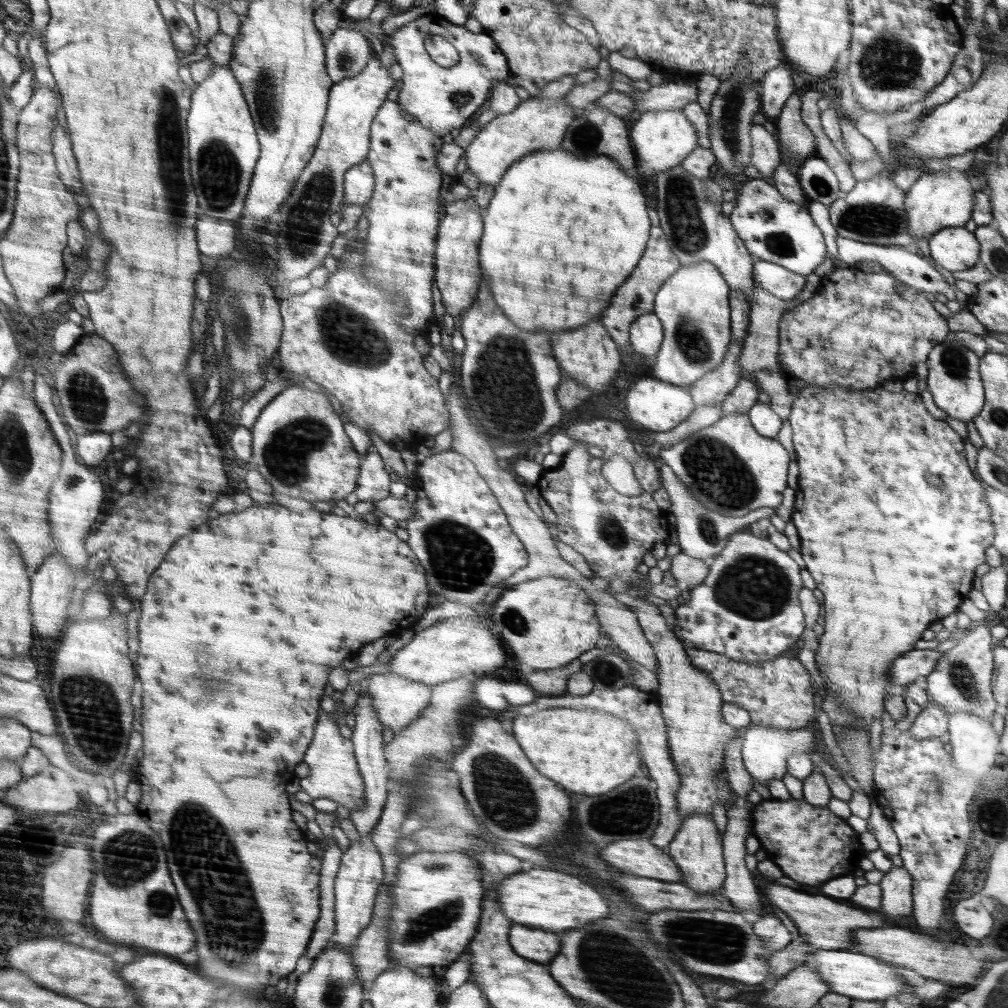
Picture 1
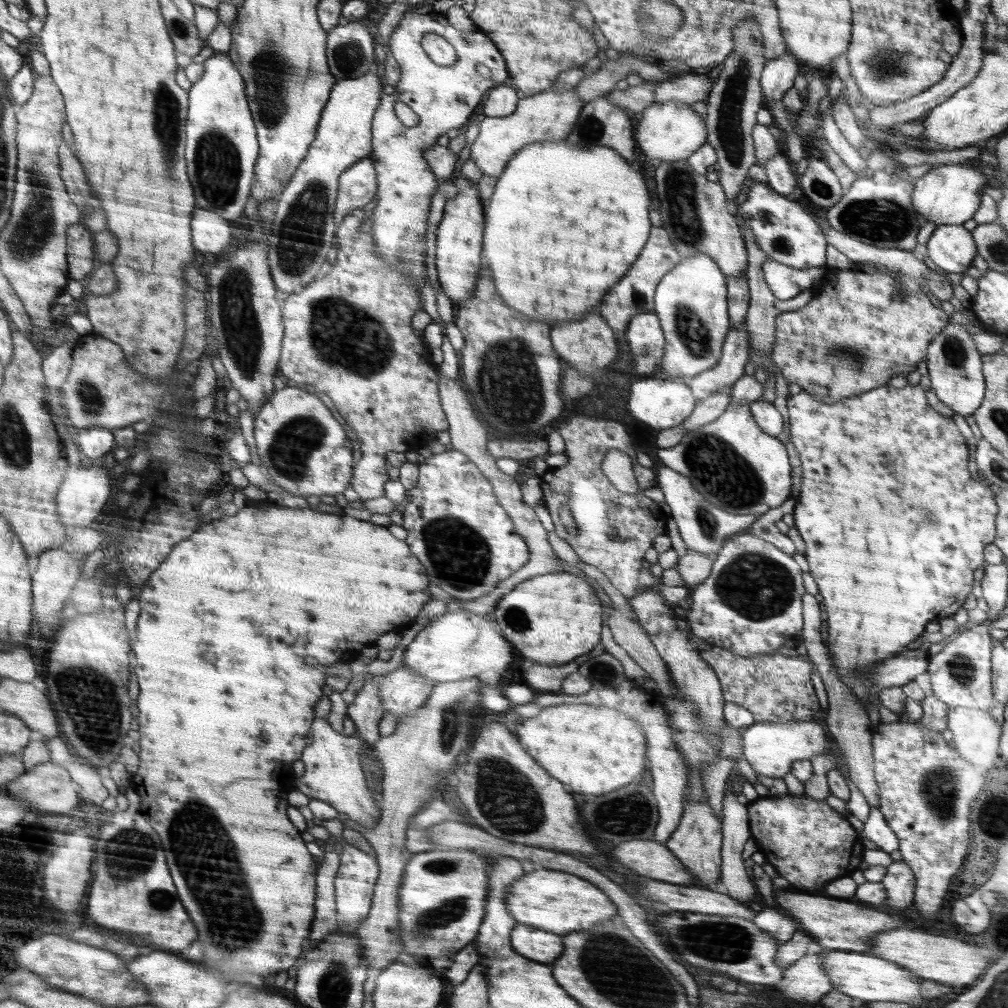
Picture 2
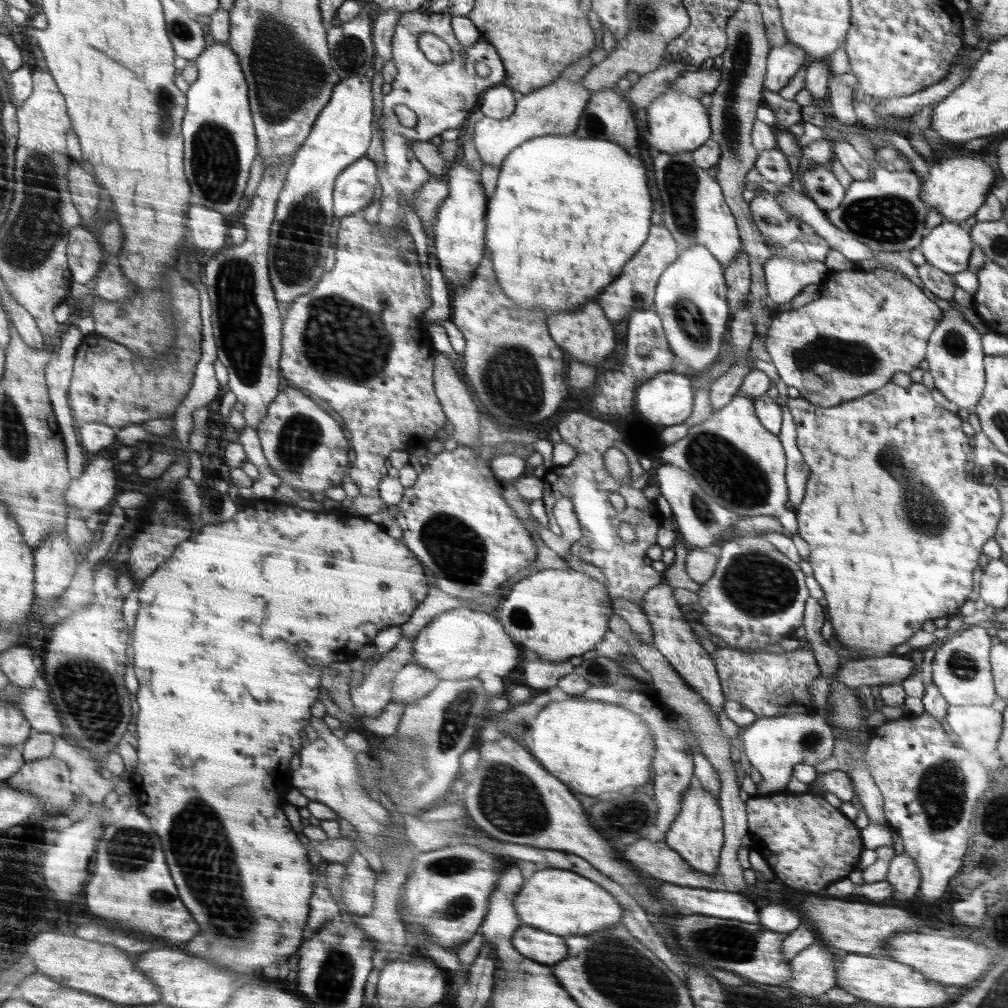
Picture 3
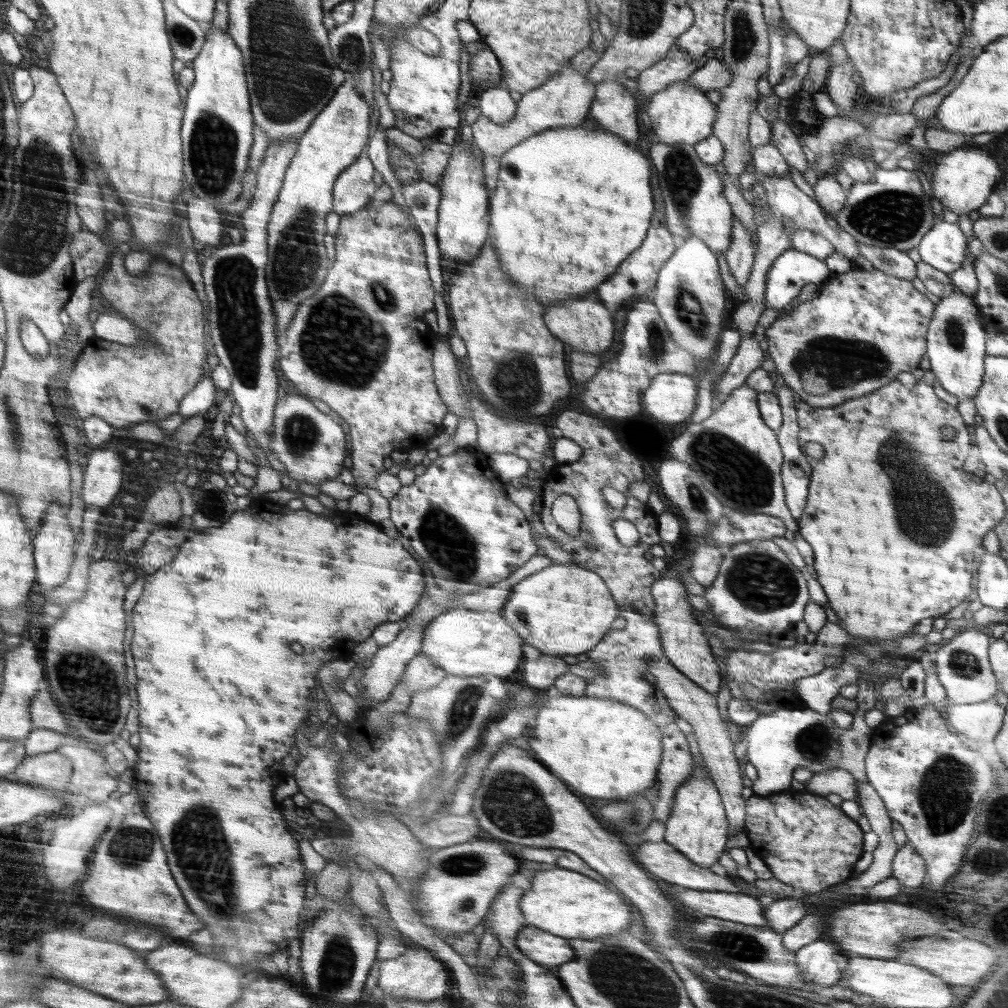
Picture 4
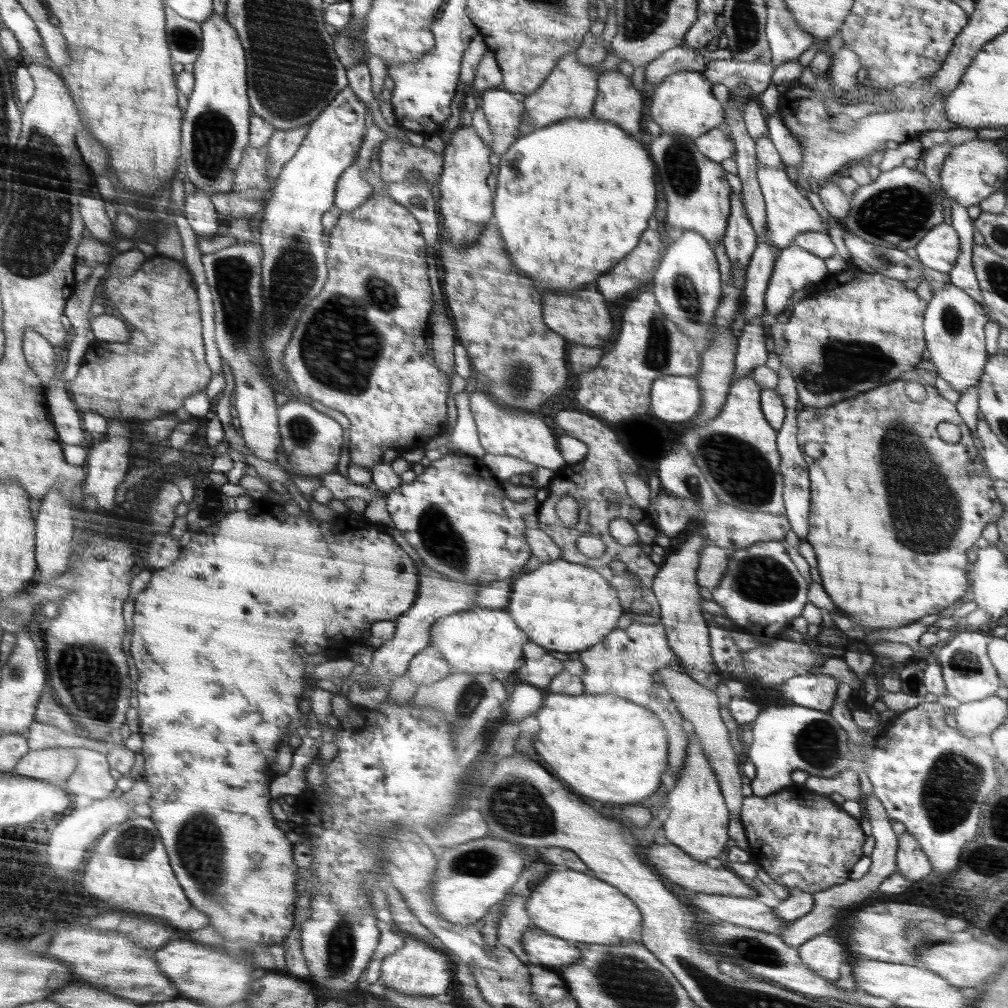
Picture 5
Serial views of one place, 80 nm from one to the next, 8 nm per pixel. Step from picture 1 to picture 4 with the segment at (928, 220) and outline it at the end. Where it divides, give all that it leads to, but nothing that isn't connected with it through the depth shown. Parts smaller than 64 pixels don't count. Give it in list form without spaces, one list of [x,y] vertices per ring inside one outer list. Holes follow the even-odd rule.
[[[964,148],[949,150],[936,166],[934,174],[926,179],[927,190],[933,198],[940,201],[944,208],[954,214],[969,214],[983,207],[992,194],[992,190],[1002,180],[1000,164],[980,148]]]

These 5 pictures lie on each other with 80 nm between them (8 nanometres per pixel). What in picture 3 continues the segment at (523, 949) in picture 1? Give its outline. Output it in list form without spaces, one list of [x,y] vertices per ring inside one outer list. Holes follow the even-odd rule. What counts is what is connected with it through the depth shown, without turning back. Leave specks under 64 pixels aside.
[[[524,926],[520,932],[516,932],[516,948],[520,948],[520,952],[524,952],[524,956],[530,960],[540,960],[540,964],[552,966],[568,956],[564,938],[530,926]]]

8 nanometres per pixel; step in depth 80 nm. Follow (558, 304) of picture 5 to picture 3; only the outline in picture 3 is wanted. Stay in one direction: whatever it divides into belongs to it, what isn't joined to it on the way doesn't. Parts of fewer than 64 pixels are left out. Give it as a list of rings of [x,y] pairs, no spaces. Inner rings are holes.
[[[592,302],[570,314],[554,314],[548,318],[548,324],[552,324],[552,336],[556,336],[556,342],[564,352],[568,352],[571,358],[576,358],[584,364],[593,364],[602,362],[614,350],[614,330],[612,322],[608,320],[610,319],[604,316],[602,308]]]

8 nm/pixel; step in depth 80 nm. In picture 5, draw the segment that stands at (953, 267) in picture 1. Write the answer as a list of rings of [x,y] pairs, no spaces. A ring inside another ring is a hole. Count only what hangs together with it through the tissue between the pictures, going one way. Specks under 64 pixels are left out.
[[[940,223],[931,228],[914,247],[918,260],[933,270],[950,273],[958,262],[962,242],[953,225]]]

